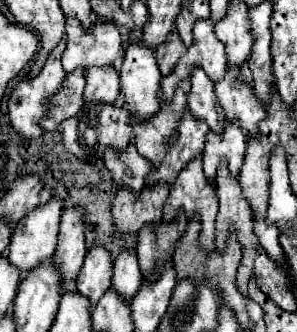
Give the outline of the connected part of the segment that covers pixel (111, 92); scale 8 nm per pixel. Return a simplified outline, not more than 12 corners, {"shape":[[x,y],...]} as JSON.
{"shape":[[114,65],[88,69],[84,101],[114,103],[120,75]]}

